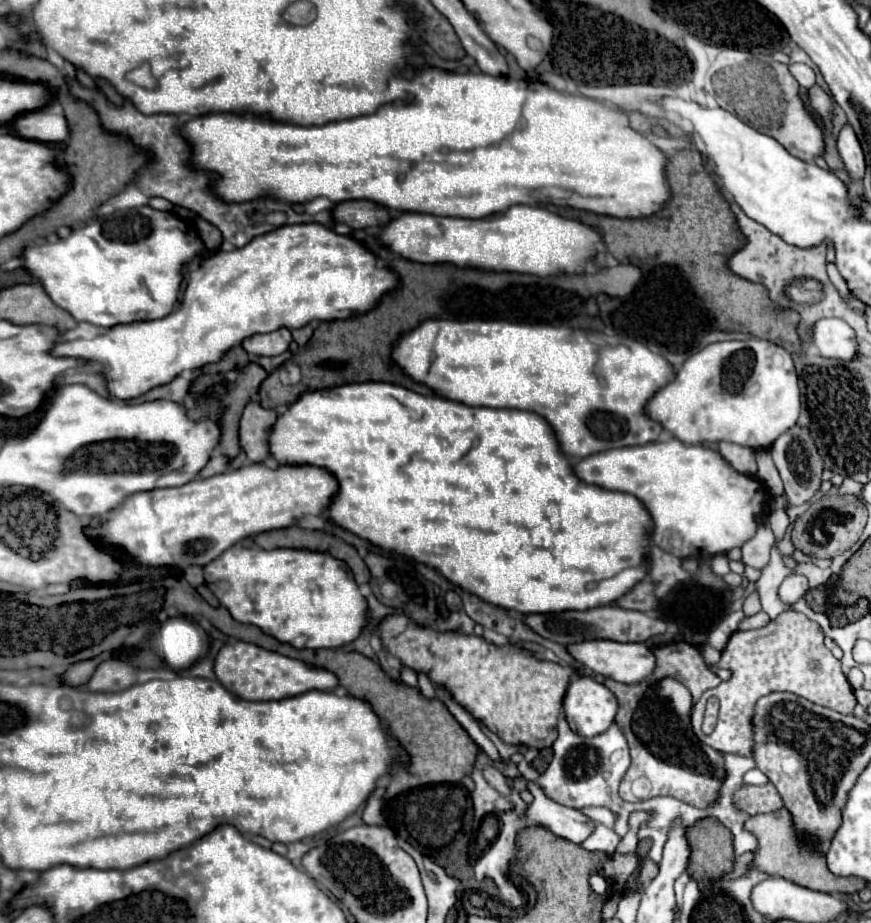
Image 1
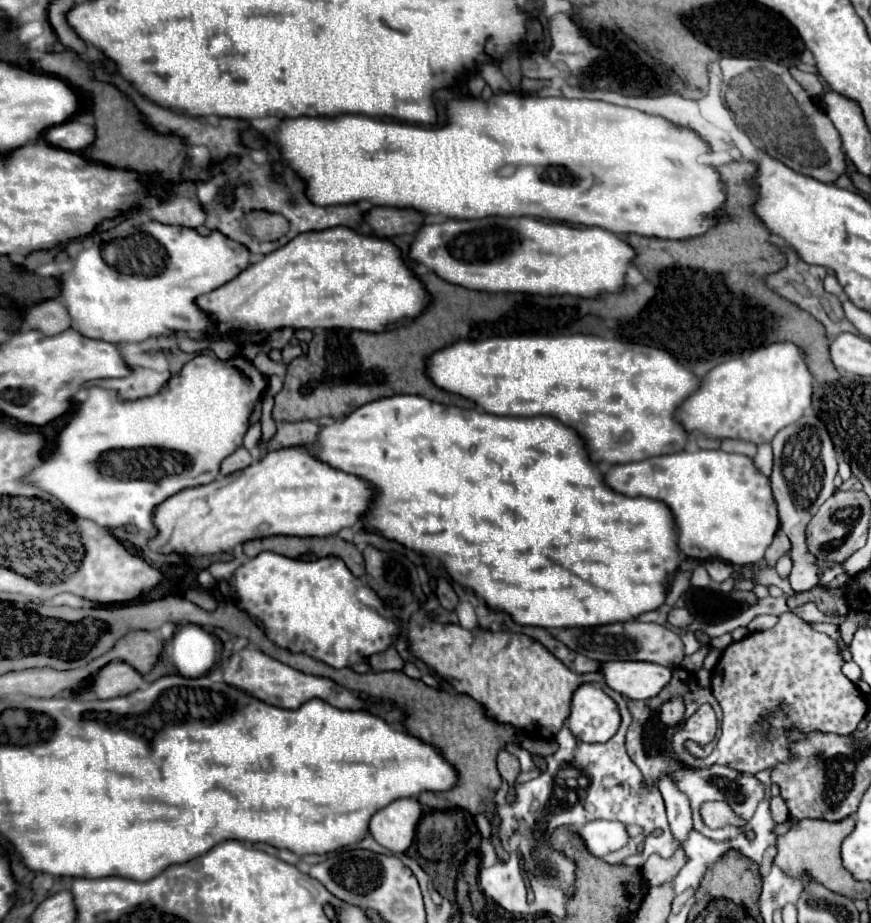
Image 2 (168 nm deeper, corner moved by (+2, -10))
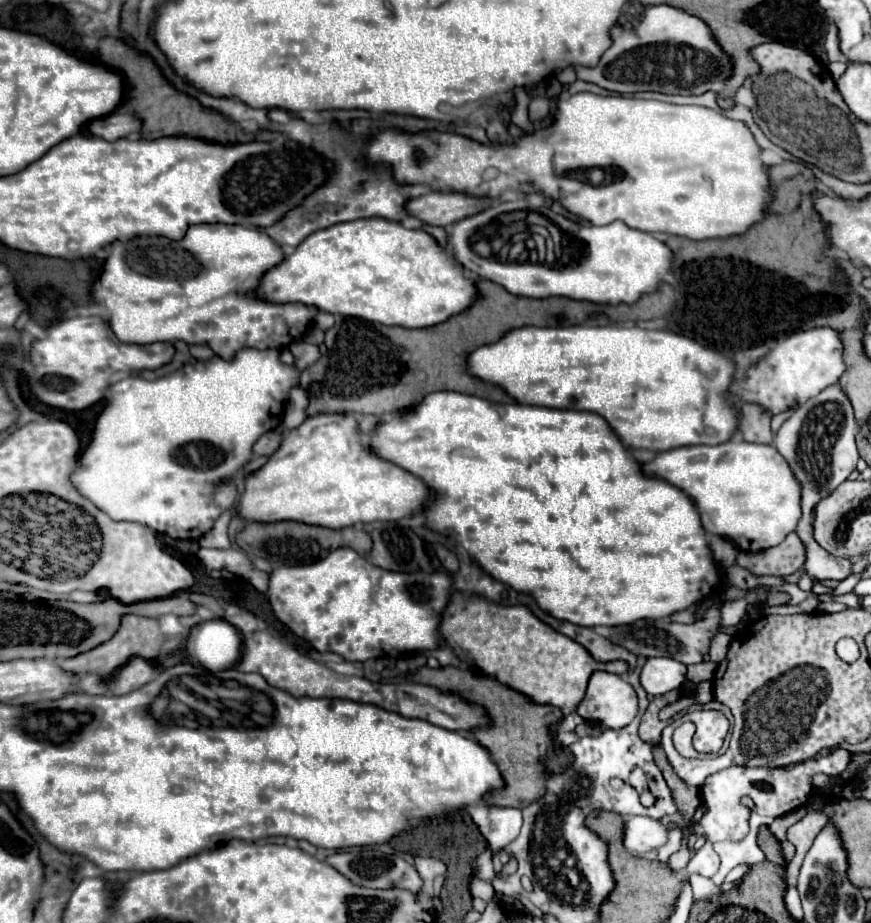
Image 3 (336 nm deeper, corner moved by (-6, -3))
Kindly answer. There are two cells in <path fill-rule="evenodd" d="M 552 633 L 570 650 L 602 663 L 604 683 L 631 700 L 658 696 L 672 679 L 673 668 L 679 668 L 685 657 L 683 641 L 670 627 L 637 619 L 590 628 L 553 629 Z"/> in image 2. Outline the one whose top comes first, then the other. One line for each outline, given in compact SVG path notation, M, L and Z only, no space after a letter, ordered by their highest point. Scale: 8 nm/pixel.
M637 619L590 628L553 629L552 633L557 640L564 643L565 647L600 663L646 661L673 669L679 668L685 657L683 641L670 627L657 623L640 622Z
M614 661L602 663L604 683L631 700L658 696L672 679L673 669L646 661Z

